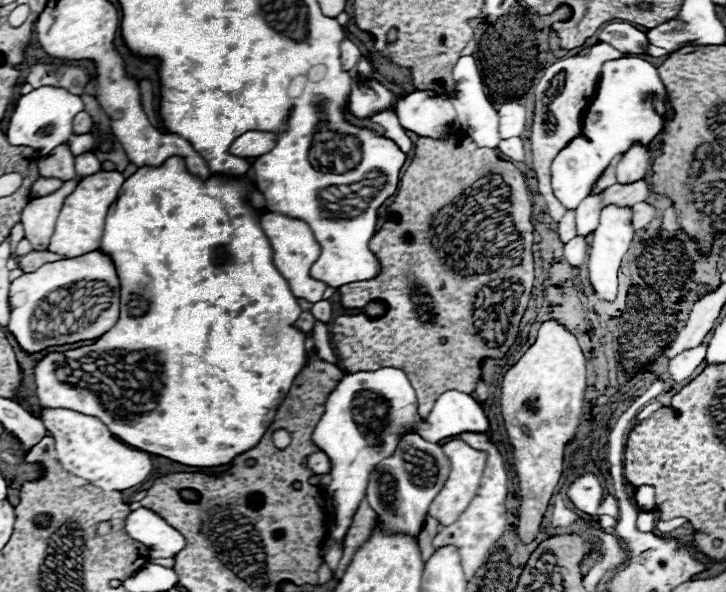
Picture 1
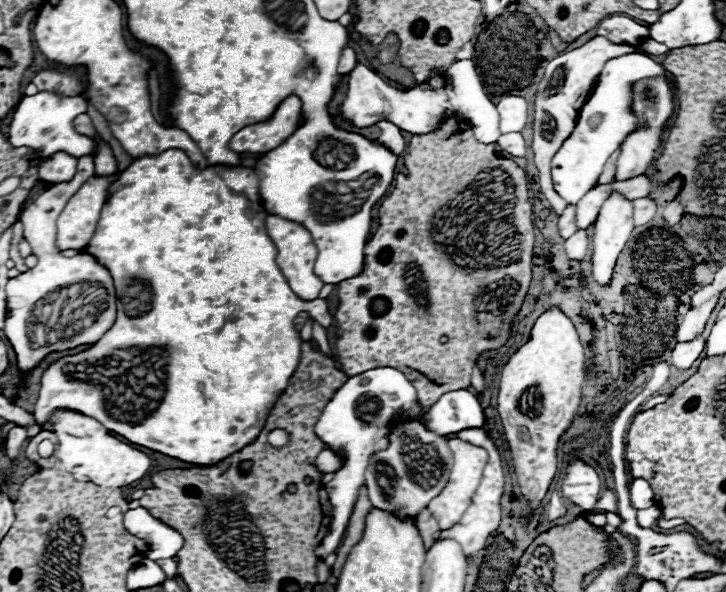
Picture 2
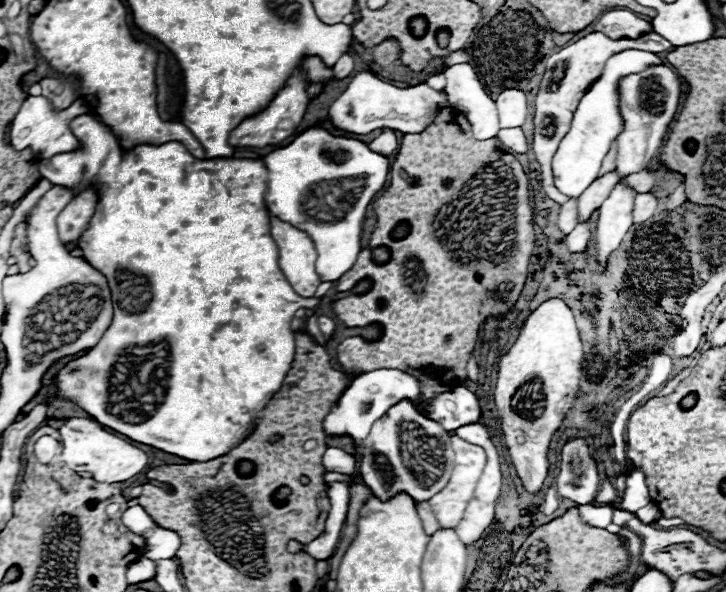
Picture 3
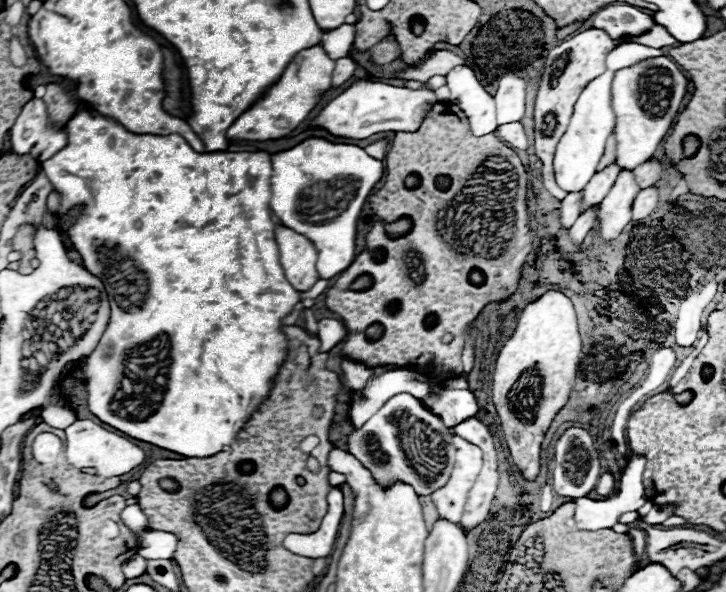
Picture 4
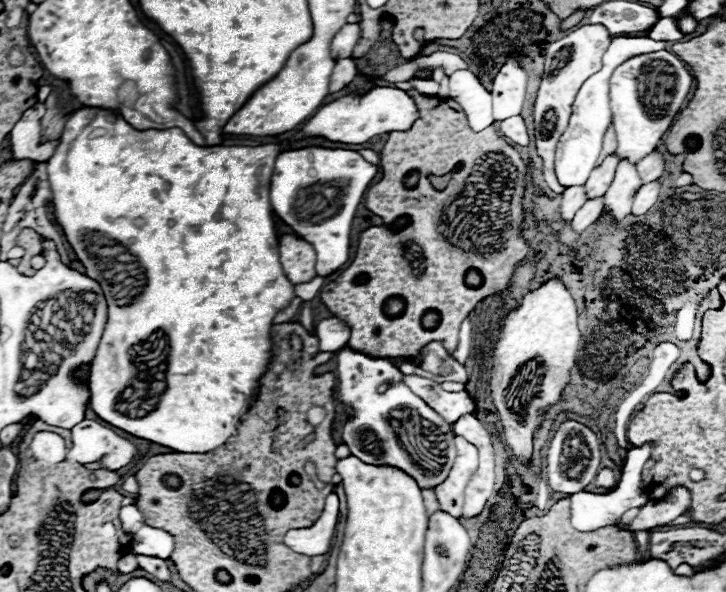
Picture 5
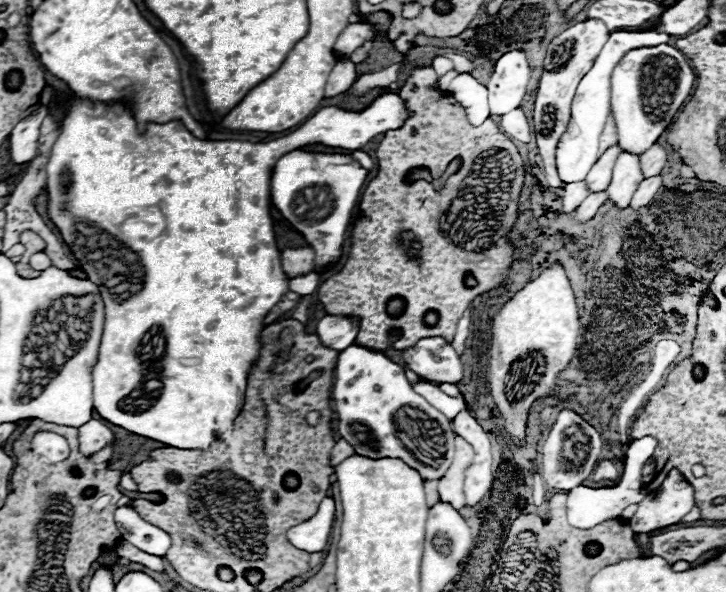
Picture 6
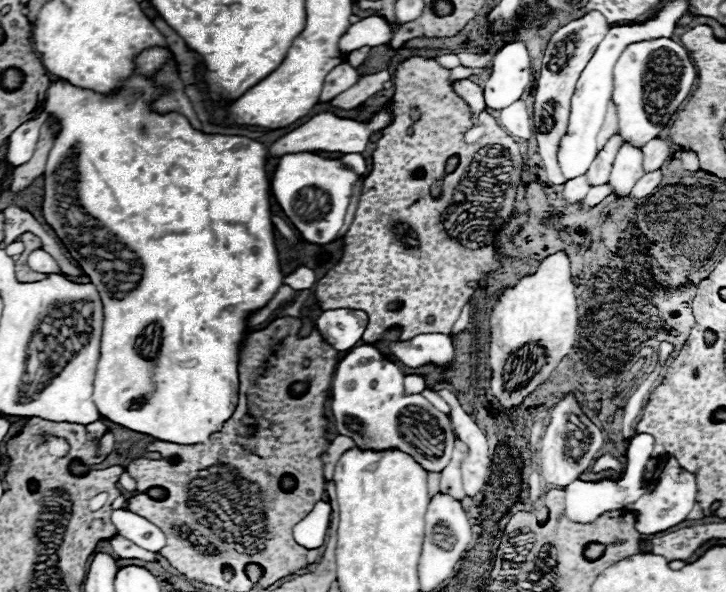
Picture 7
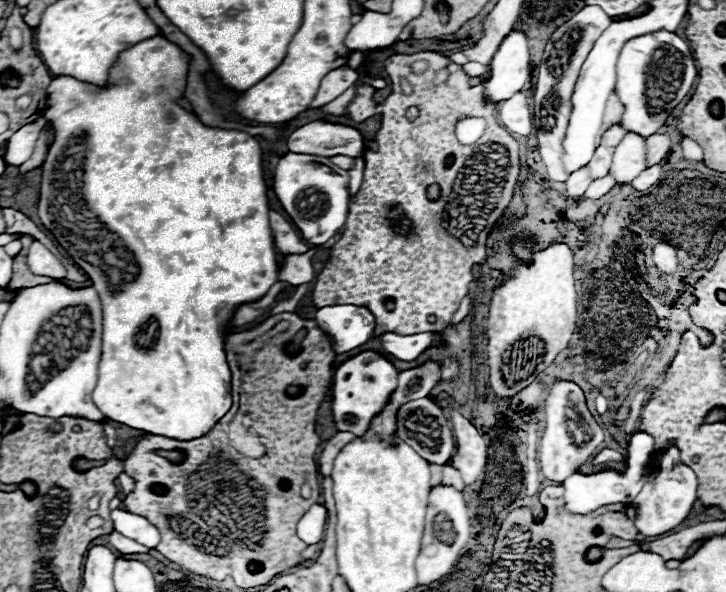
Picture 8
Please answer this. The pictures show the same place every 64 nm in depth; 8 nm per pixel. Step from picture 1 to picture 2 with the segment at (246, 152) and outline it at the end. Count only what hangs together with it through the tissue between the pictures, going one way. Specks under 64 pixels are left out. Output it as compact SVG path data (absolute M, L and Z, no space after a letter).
M290 94L280 102L270 120L244 126L230 140L234 152L268 152L280 146L298 126L302 112L302 100L296 94Z

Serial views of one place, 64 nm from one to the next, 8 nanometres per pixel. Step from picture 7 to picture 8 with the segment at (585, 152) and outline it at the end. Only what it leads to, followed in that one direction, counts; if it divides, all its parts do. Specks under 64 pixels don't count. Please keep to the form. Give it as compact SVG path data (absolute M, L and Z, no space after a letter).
M630 16L626 20L612 20L612 24L600 34L596 44L592 46L592 52L584 60L578 82L574 86L572 116L570 116L570 124L568 124L568 132L566 132L566 140L564 140L564 166L566 166L568 174L582 168L584 164L588 164L598 146L598 134L602 128L606 100L616 84L616 60L620 56L622 46L632 36L636 36L636 16Z

